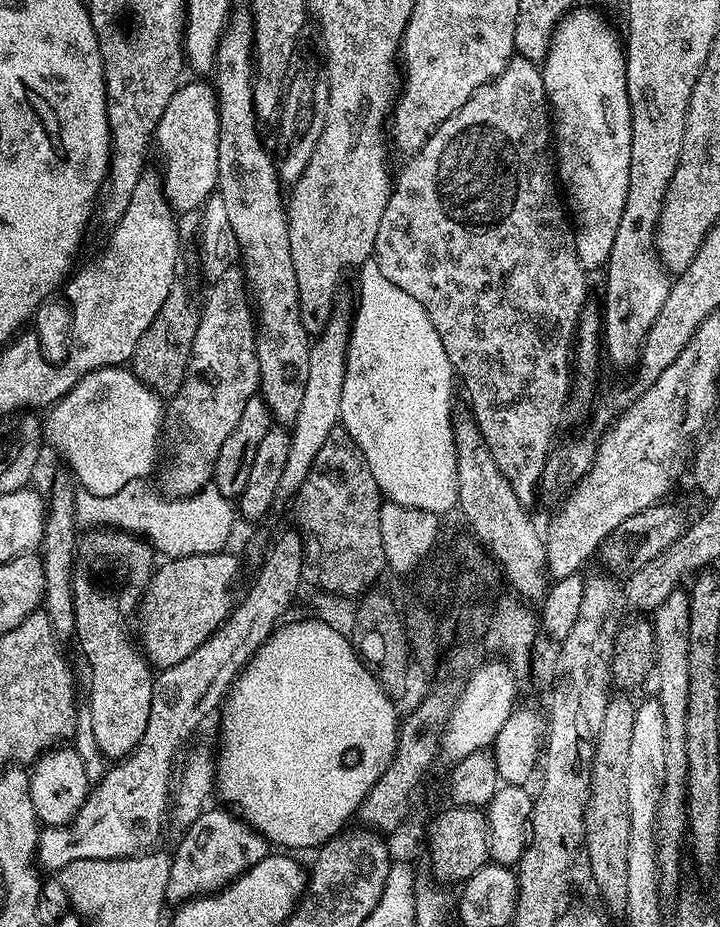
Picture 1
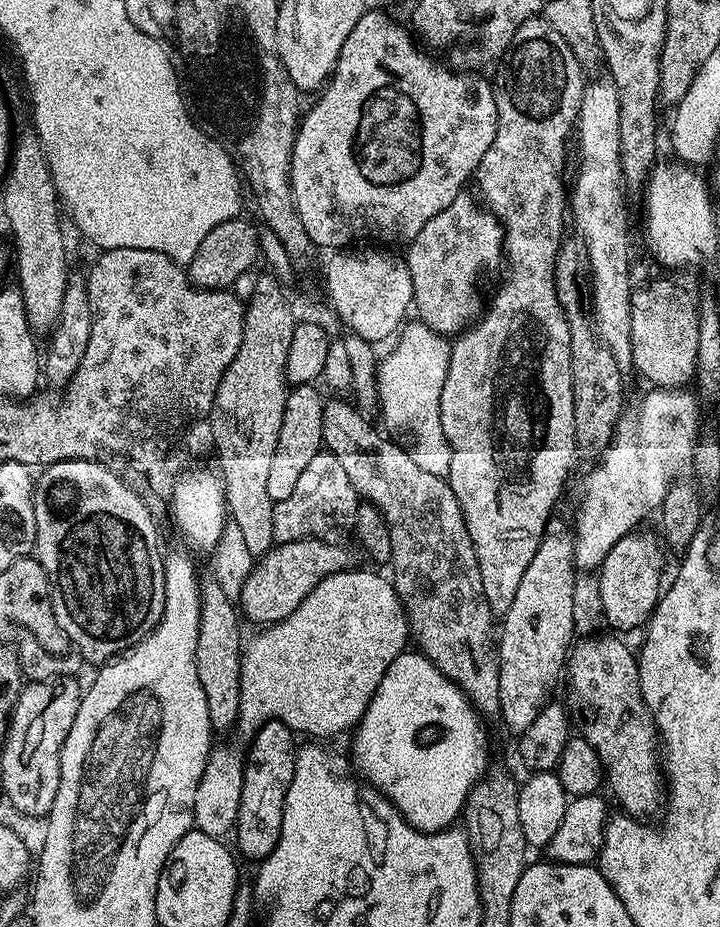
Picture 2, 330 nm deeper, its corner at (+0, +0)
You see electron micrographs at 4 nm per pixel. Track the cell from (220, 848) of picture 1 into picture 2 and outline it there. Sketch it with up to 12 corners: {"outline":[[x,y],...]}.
{"outline":[[268,720],[251,737],[234,829],[263,862],[282,832],[297,737]]}

